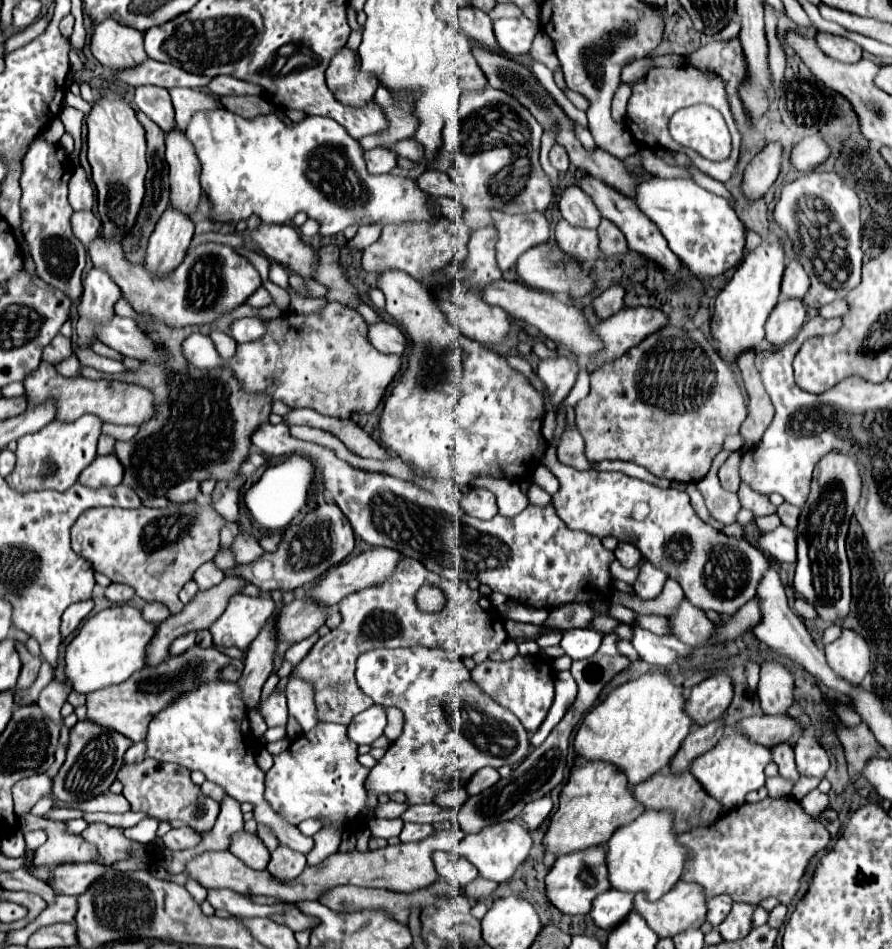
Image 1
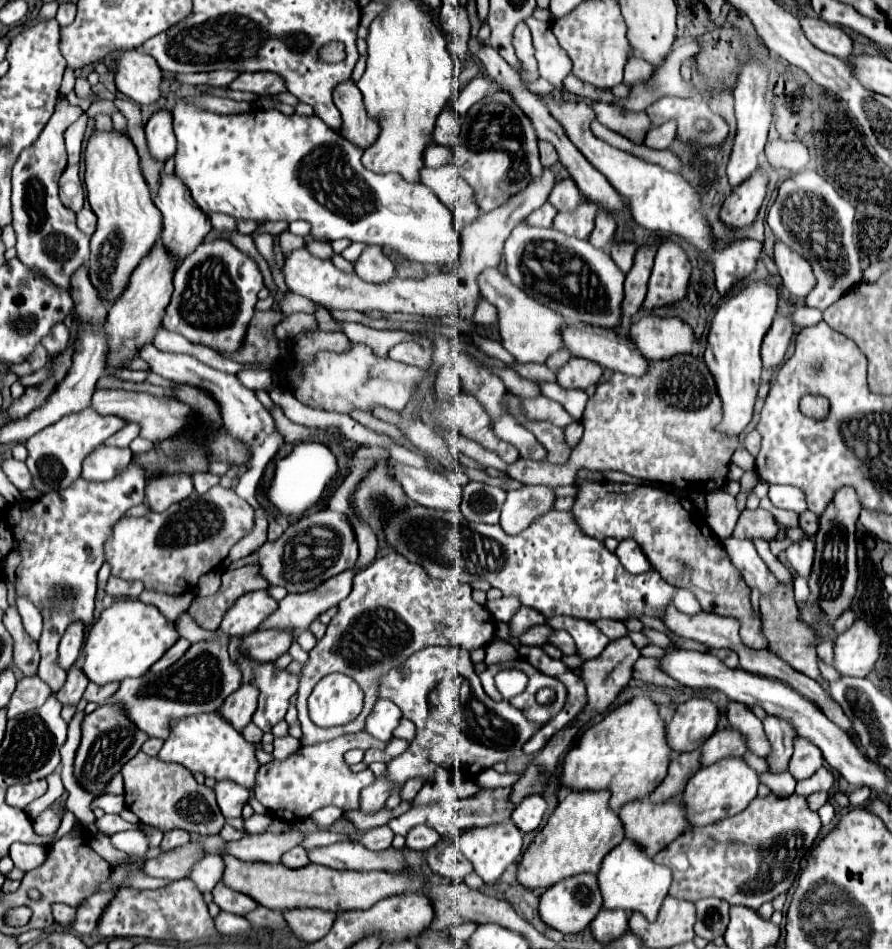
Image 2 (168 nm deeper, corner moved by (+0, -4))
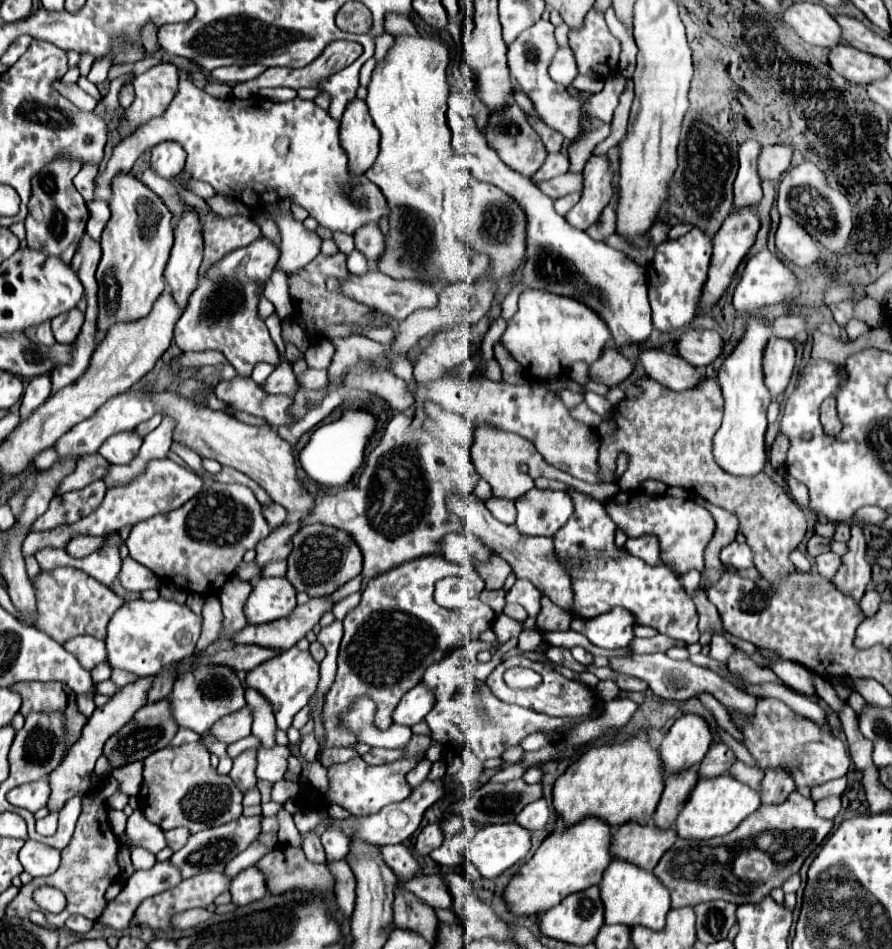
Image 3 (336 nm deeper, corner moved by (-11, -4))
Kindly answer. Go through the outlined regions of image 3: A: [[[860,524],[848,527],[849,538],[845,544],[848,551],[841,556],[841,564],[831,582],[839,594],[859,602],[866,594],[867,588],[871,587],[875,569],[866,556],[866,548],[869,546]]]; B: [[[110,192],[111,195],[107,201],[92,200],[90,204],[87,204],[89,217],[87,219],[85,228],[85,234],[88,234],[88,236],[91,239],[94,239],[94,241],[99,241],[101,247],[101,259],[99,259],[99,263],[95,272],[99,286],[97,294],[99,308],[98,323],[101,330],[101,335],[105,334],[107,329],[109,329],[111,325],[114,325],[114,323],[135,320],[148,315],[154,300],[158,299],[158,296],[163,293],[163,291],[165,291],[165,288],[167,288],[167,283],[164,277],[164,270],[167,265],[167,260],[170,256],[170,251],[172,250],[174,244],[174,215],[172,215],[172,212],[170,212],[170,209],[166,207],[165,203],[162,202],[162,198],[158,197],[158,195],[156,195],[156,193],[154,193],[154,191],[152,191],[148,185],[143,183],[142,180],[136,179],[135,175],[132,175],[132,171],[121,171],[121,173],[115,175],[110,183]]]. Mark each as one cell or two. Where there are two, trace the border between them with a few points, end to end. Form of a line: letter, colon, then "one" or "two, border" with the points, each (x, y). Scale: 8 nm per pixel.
A: one
B: two, border (107, 201), (109, 217), (102, 227), (99, 240)

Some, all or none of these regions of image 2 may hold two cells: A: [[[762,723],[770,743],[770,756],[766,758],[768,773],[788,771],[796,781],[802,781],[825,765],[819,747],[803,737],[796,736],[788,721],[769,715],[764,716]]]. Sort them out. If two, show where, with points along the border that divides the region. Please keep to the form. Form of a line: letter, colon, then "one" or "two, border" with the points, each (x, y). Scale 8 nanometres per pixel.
A: two, border (796, 736), (793, 739), (793, 750), (787, 763), (788, 770)

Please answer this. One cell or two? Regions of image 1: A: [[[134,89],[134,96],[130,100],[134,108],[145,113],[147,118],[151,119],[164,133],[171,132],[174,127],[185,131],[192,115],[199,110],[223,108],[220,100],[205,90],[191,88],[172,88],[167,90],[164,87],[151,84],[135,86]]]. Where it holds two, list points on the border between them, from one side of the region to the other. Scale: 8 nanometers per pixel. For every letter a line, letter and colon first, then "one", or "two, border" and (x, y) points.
A: two, border (169, 90), (168, 93), (176, 126)

